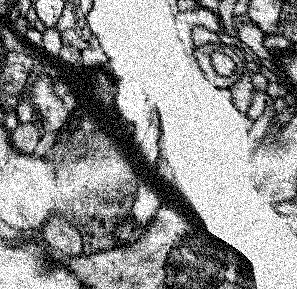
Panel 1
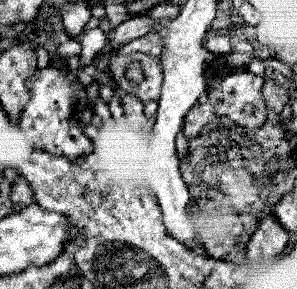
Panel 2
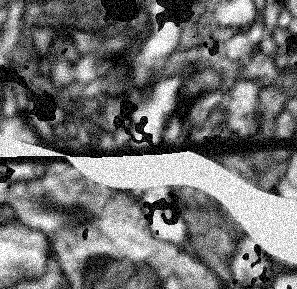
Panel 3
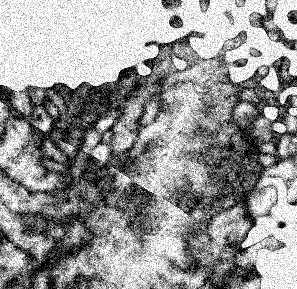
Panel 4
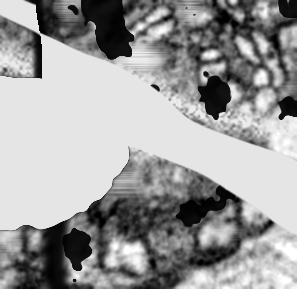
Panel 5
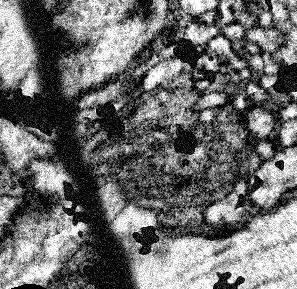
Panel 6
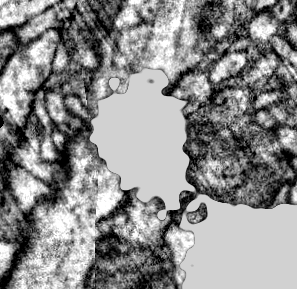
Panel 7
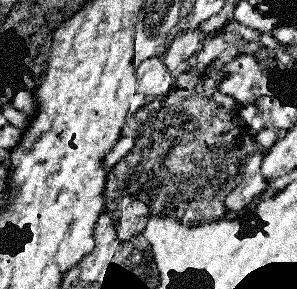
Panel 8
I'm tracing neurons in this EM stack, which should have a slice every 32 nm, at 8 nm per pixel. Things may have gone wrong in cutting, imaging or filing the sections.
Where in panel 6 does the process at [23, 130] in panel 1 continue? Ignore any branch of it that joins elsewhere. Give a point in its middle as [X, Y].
[291, 131]

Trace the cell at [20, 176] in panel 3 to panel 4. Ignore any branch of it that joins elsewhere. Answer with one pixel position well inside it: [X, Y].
[19, 154]

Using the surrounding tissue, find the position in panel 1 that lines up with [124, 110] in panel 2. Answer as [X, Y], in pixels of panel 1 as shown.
[249, 93]

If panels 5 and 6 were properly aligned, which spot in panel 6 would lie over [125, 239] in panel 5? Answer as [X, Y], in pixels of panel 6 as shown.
[138, 204]

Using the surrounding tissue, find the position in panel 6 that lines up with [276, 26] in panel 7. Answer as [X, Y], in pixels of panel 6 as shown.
[213, 31]

